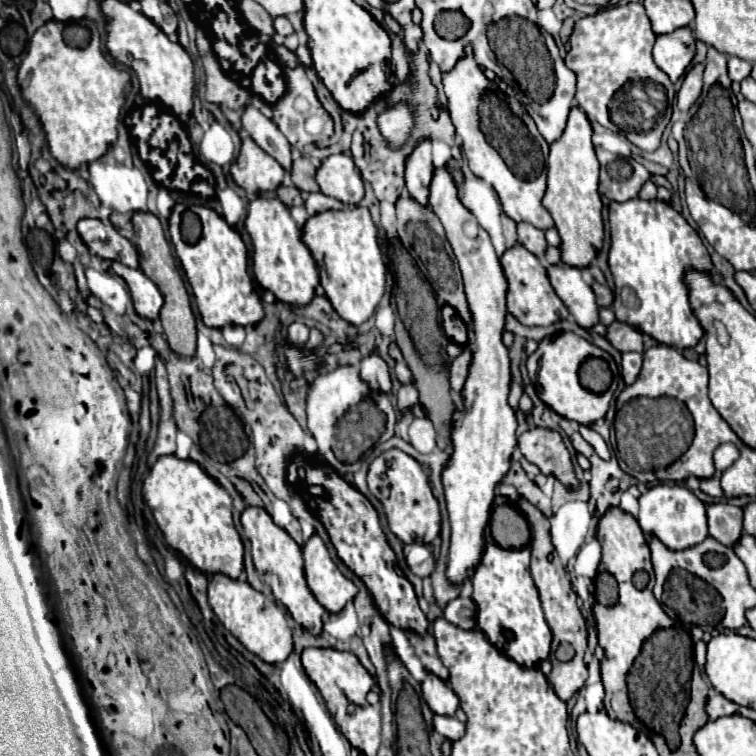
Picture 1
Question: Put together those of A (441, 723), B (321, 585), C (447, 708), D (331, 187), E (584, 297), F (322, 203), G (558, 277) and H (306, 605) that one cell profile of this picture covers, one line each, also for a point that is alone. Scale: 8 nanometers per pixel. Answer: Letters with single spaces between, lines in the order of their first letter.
A
B
C
D
E G
F
H

